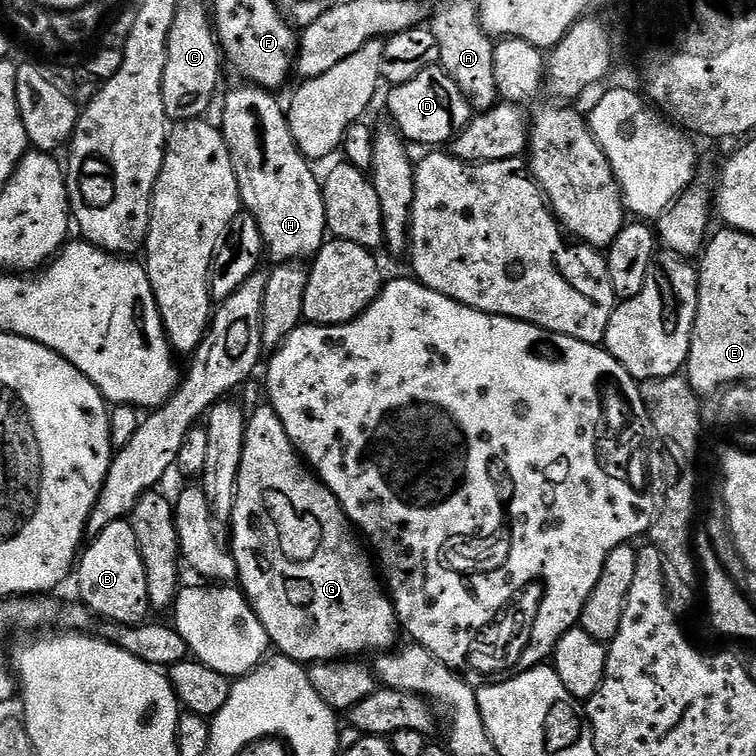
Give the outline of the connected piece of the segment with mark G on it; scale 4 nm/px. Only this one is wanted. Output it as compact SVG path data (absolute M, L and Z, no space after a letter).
M267 402L261 404L261 408L254 409L248 416L246 442L242 450L242 466L238 470L238 490L236 491L236 501L234 502L234 510L230 521L230 527L232 527L230 547L232 557L236 563L236 580L239 587L251 604L254 614L258 616L262 626L265 627L266 634L271 640L271 647L279 655L289 656L290 659L305 666L311 666L319 664L322 660L356 658L361 655L359 652L379 654L389 651L397 643L398 621L396 619L396 608L392 605L392 598L388 595L385 585L382 583L369 553L366 551L365 545L358 539L353 525L338 502L338 498L334 498L332 491L322 483L320 477L302 459L296 445L292 443L292 439L286 434L286 426L282 426L282 418L278 418L278 414L273 410L271 404Z

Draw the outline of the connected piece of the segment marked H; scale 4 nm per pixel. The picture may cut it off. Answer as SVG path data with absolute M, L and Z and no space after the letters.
M238 84L238 87L232 89L224 100L220 129L227 150L230 151L235 177L238 178L241 205L258 222L267 259L270 258L271 263L277 265L315 257L326 242L328 219L319 175L314 174L313 165L297 149L287 111L283 103L280 104L273 96L275 95L271 91L256 85Z

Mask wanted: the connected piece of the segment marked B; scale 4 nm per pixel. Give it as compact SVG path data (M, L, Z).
M131 519L110 522L106 530L91 537L90 543L78 557L74 569L75 580L76 588L80 591L79 603L99 619L101 616L101 621L133 625L145 623L149 619L146 566L142 566L142 550L138 550L138 538L134 534Z

